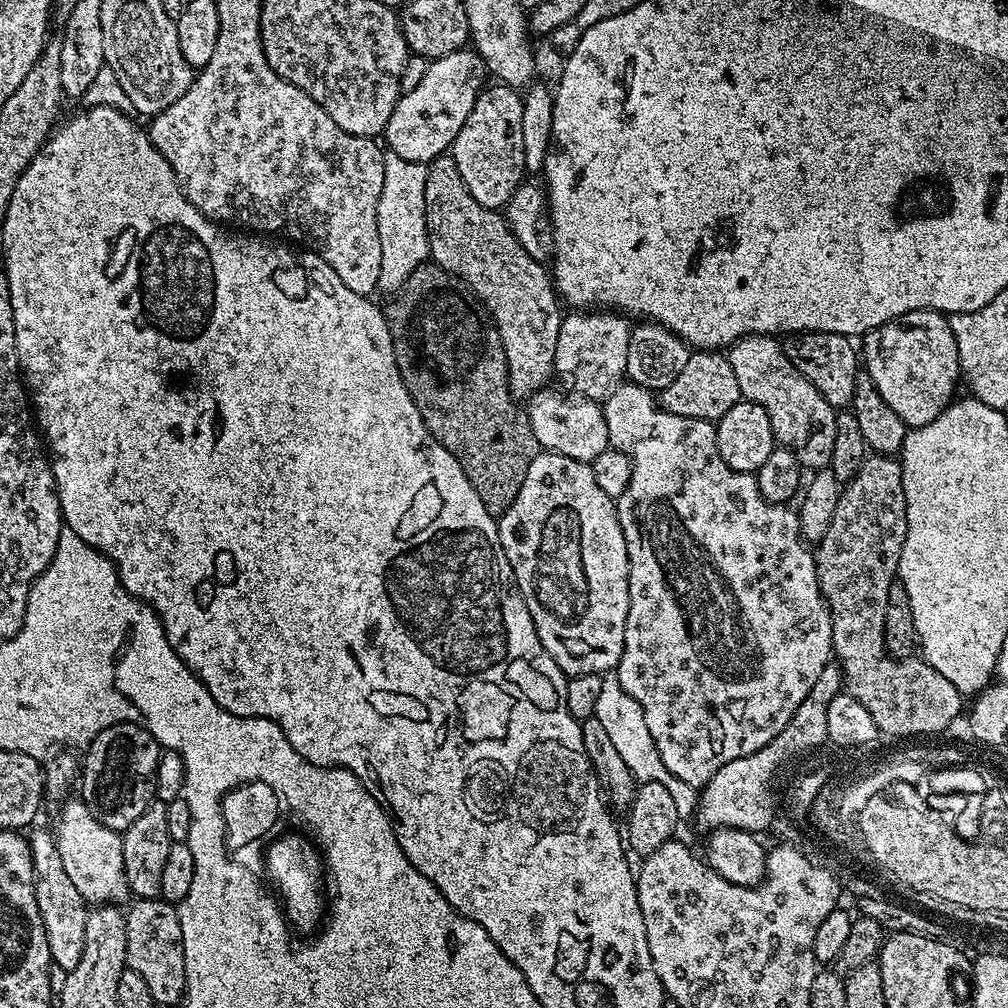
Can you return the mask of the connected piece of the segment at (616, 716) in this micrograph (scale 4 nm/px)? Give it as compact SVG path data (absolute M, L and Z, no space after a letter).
M615 671L603 673L602 691L598 697L596 718L602 722L603 728L611 743L615 745L619 756L626 762L629 772L636 782L658 782L666 786L666 790L674 798L674 806L678 806L678 814L681 818L692 818L696 815L696 802L698 799L697 789L690 787L682 778L674 778L670 770L666 770L666 762L658 754L658 746L654 746L654 738L650 738L650 729L646 727L646 714L642 714L642 706L622 690Z

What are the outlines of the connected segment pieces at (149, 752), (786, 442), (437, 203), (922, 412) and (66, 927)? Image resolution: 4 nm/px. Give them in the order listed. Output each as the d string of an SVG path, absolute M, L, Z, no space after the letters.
M115 724L87 745L78 776L78 796L102 826L123 834L152 805L161 751L158 741L140 724Z
M743 336L741 340L737 340L735 344L727 349L726 355L730 366L734 366L734 378L738 378L738 390L743 399L754 402L758 406L762 406L762 410L766 410L766 415L770 418L770 430L772 431L773 441L779 447L790 449L797 456L801 469L804 470L824 470L829 467L831 455L834 453L834 436L835 436L835 416L837 409L830 406L830 402L826 402L826 398L822 398L822 394L818 394L818 390L814 390L814 386L810 382L810 378L806 378L795 368L790 362L790 358L786 358L783 343L774 336Z
M452 155L434 158L428 165L424 201L431 263L463 280L482 301L502 338L512 395L533 397L554 374L562 319L562 304L549 269L522 250L497 209L482 206L468 193Z
M923 308L917 312L907 312L901 316L896 316L890 322L886 322L882 326L878 326L874 330L865 332L862 337L862 368L863 371L870 374L870 378L874 382L874 386L878 386L878 394L882 394L882 398L886 398L886 406L890 406L890 410L894 410L894 414L898 414L898 418L902 418L902 422L907 424L909 429L920 428L926 426L927 423L934 422L939 415L944 413L944 409L948 407L957 395L956 379L961 379L960 359L958 358L958 346L954 342L954 334L948 325L948 316L943 312L930 312Z
M33 827L32 836L27 837L36 875L38 910L42 914L42 926L46 926L46 942L50 946L52 962L69 972L82 959L82 950L86 946L86 918L90 908L82 894L78 894L74 882L70 882L66 875L66 869L62 866L62 854L58 854L55 835L49 829L47 832L40 827Z

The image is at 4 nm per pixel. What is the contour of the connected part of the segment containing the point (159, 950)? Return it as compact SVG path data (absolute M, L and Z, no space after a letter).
M136 898L128 906L124 917L128 959L126 967L134 970L134 974L140 975L146 981L157 1005L179 1005L184 999L186 990L186 966L182 946L182 922L177 905L163 898L155 900Z

